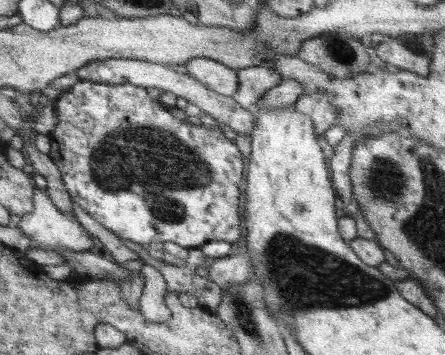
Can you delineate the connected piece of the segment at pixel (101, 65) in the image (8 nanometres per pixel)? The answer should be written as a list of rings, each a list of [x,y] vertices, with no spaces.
[[[113,58],[111,60],[95,60],[85,68],[81,68],[76,74],[81,80],[104,83],[105,85],[123,86],[131,84],[133,87],[143,89],[156,88],[161,91],[169,91],[176,95],[181,103],[188,102],[198,106],[201,108],[202,113],[213,116],[215,121],[229,126],[238,135],[250,136],[255,129],[255,115],[252,114],[251,110],[245,110],[232,97],[217,94],[217,92],[210,90],[176,67],[131,58]]]

